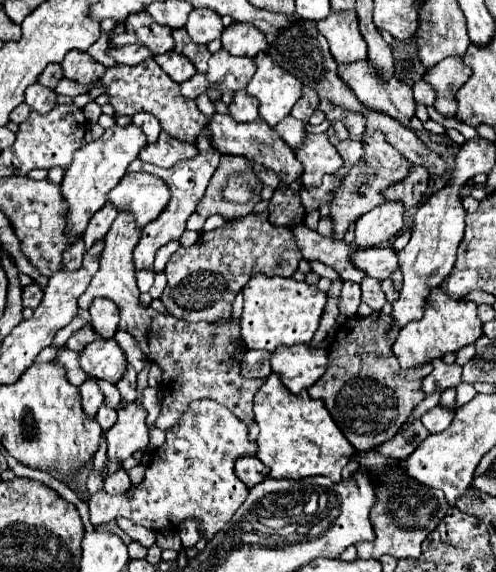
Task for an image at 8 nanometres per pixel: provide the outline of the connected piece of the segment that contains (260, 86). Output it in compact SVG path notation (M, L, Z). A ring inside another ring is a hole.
M258 53L254 61L258 71L246 91L260 101L260 117L274 127L290 115L294 103L302 97L302 83L280 65L274 65L268 53Z

